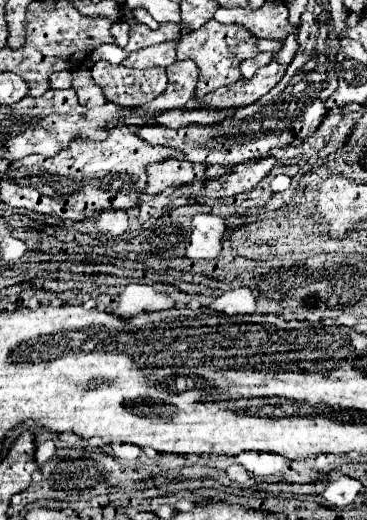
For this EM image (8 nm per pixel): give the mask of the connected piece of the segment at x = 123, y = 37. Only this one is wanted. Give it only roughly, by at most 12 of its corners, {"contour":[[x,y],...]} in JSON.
{"contour":[[118,21],[110,27],[116,45],[126,47],[130,25]]}

